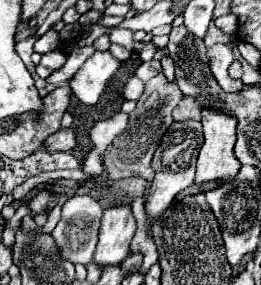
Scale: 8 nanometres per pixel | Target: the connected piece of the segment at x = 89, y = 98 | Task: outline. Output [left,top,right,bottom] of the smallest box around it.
[70,52,120,104]

